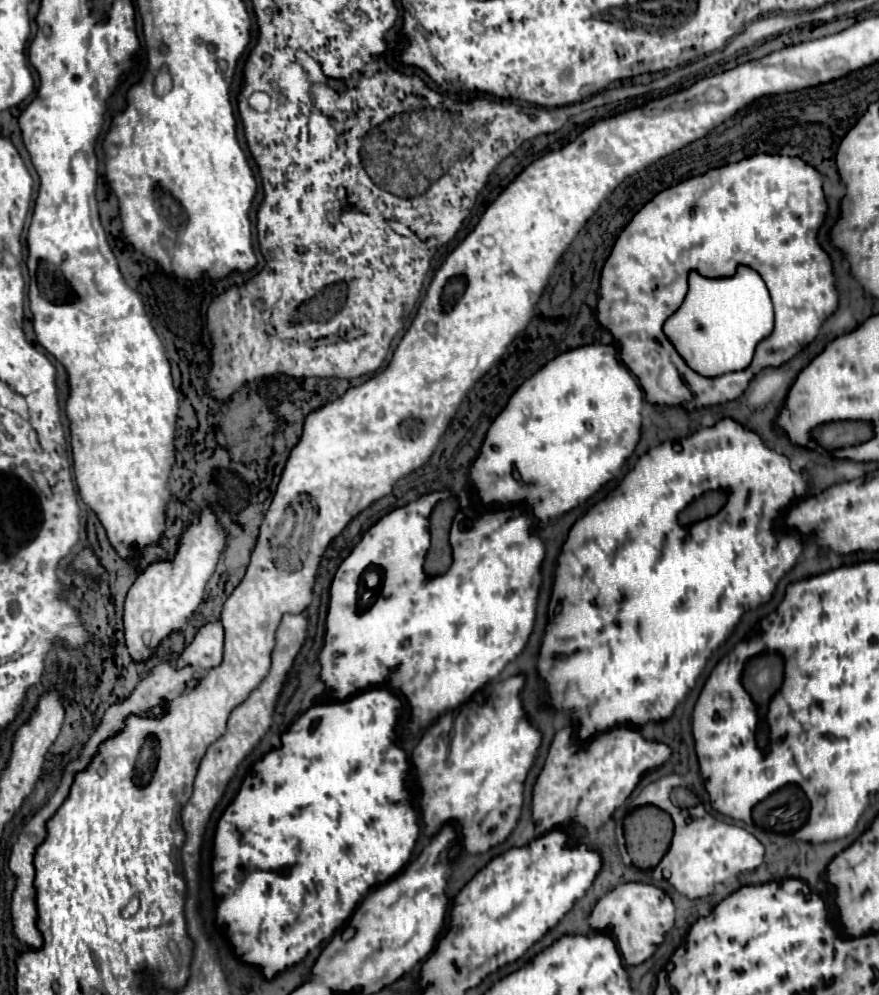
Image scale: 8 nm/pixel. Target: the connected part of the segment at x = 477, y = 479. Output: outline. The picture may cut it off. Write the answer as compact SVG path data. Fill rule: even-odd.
M584 345L566 351L526 379L510 397L502 413L492 421L490 433L486 433L486 441L482 443L482 453L478 453L478 461L470 467L468 483L478 491L478 499L484 505L530 505L536 529L544 529L552 519L586 503L618 475L640 439L642 403L642 387L620 363L614 347Z

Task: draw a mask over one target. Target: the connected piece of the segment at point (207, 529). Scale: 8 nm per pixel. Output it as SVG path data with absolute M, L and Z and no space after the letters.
M202 505L198 523L186 525L186 533L182 533L174 557L150 563L136 577L134 585L128 591L124 607L124 631L132 659L148 659L168 633L172 633L174 629L184 629L186 621L202 601L204 587L212 577L224 553L224 547L226 529L222 529L222 525L218 525L218 517L214 517L214 513L210 513L210 509Z

